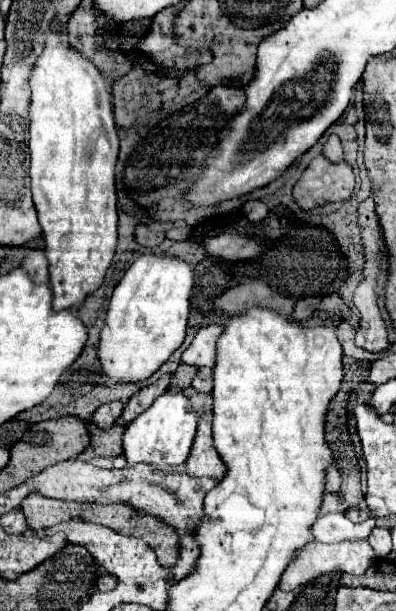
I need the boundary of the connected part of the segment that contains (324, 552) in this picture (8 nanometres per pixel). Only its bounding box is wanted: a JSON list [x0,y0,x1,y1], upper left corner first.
[279,540,375,592]

